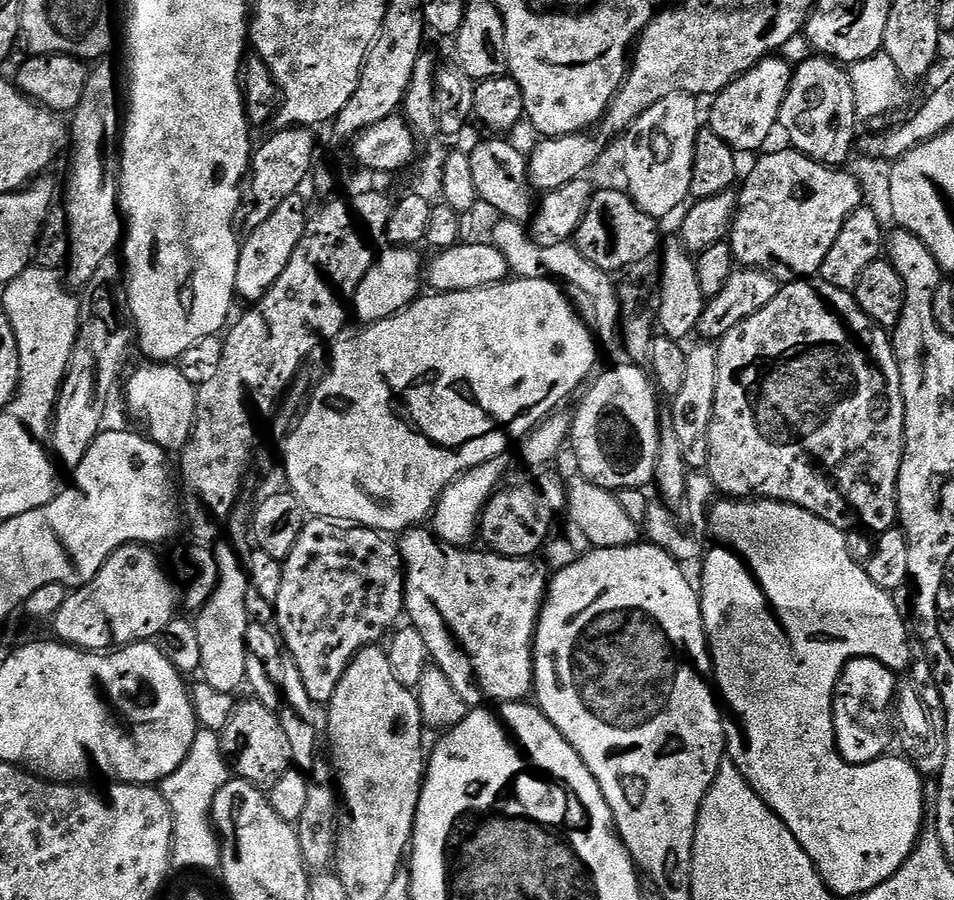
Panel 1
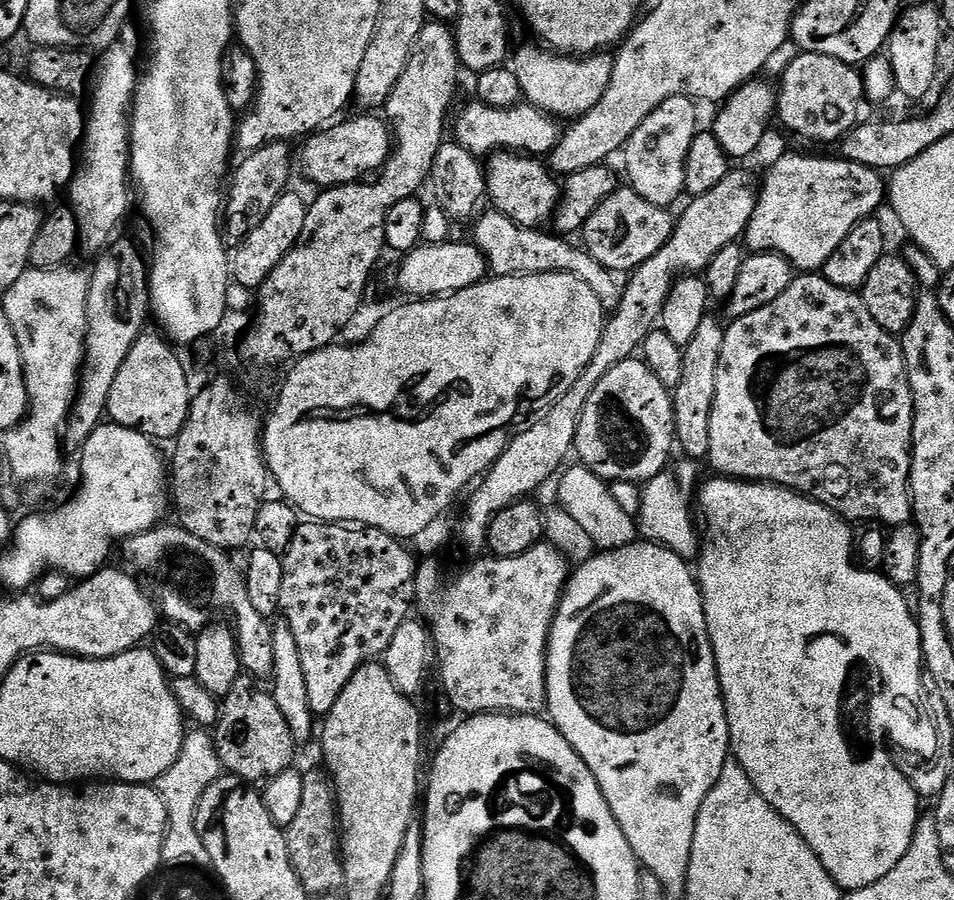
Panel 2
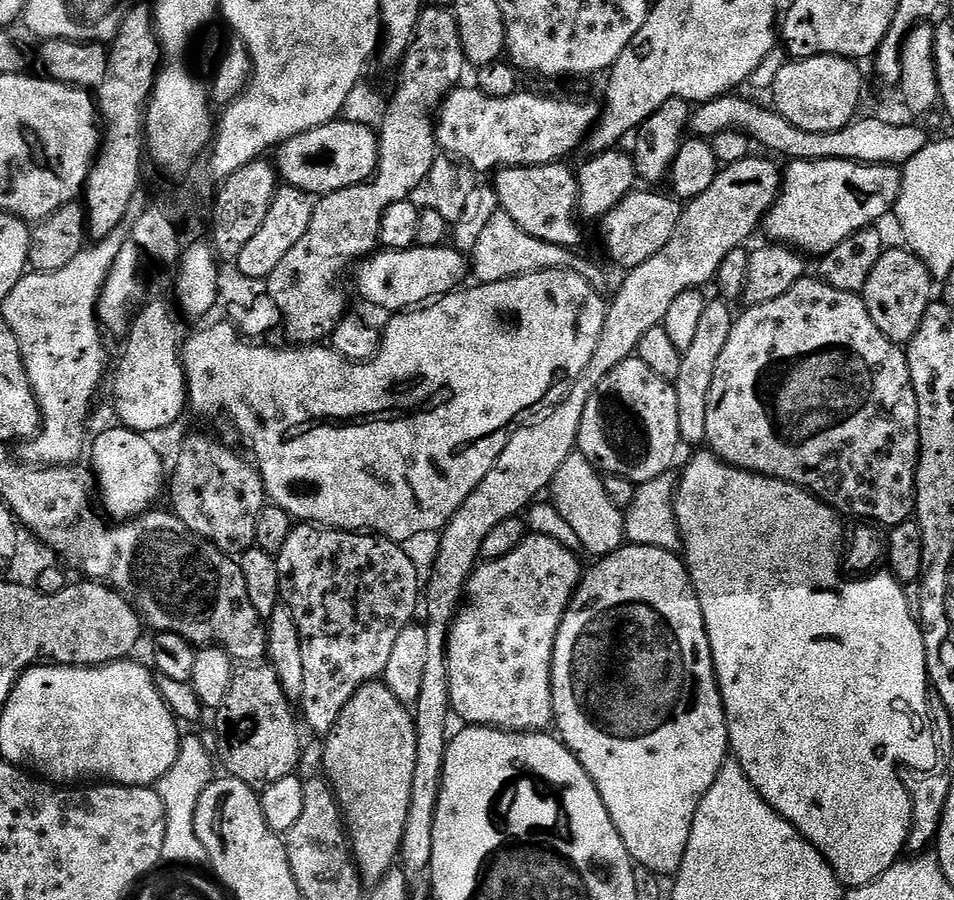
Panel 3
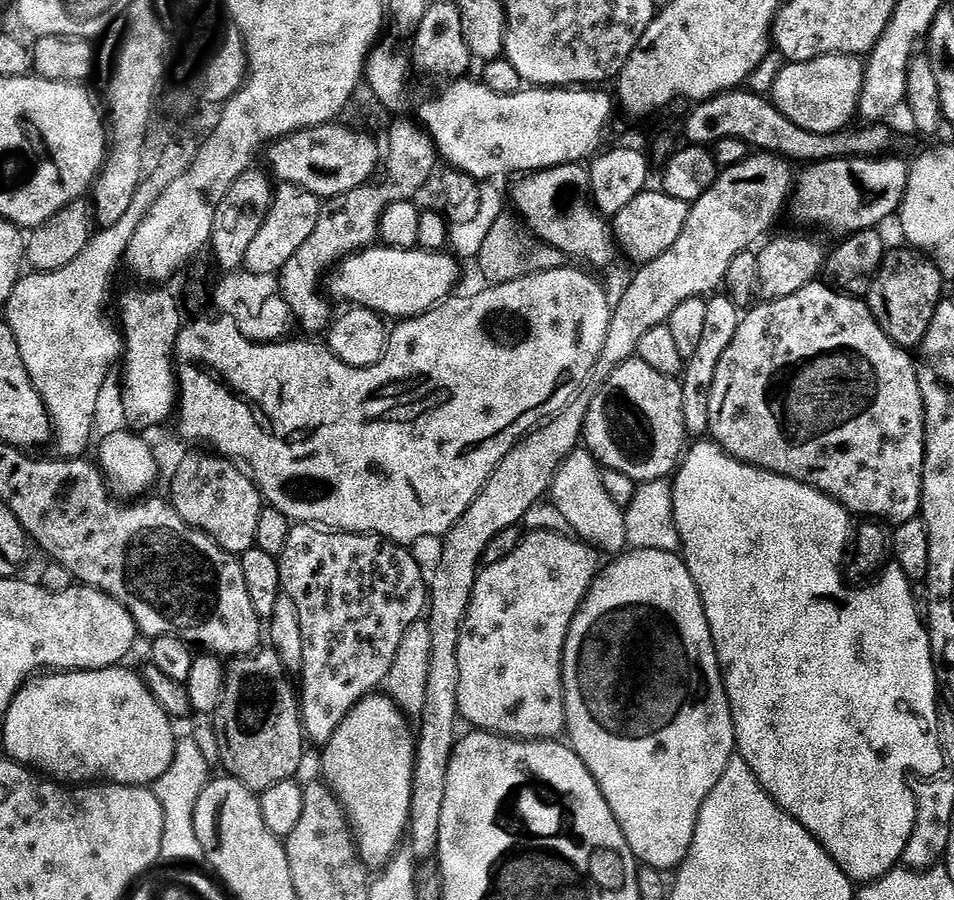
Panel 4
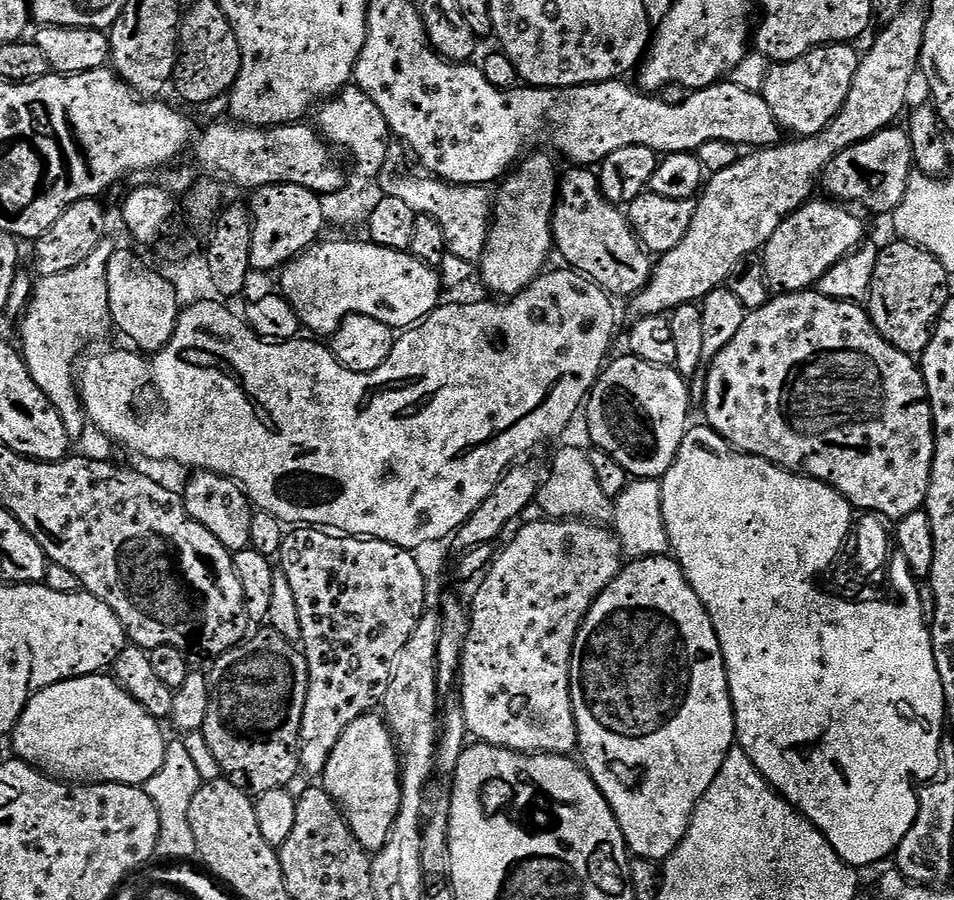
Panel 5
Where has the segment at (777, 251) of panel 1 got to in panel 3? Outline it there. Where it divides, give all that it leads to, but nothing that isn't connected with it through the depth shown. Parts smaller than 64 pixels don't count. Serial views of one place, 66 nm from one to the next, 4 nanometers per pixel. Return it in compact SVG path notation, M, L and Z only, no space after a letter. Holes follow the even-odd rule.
M793 160L785 167L780 181L780 194L762 221L769 241L791 246L813 258L825 256L838 242L850 238L863 228L871 228L876 220L893 211L900 196L899 167L890 164L859 164L853 160Z

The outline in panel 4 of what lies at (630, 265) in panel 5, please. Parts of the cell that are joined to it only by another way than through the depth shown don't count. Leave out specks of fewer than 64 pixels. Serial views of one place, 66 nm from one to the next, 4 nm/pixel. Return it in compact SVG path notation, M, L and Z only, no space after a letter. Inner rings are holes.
M584 164L544 168L541 172L525 175L516 182L512 196L510 192L511 203L512 200L516 203L521 218L528 223L528 228L537 236L537 241L560 251L564 258L577 256L578 259L585 260L589 269L611 266L612 259L618 256L618 245L609 221L589 203L590 185Z

